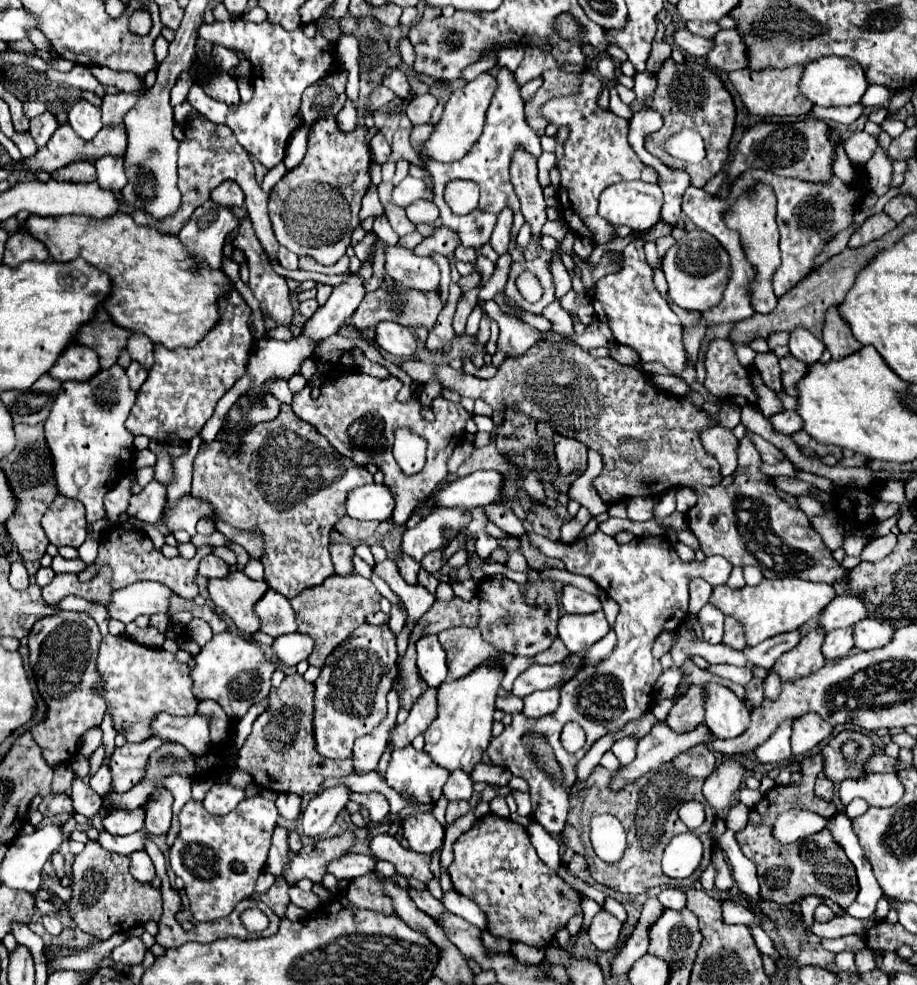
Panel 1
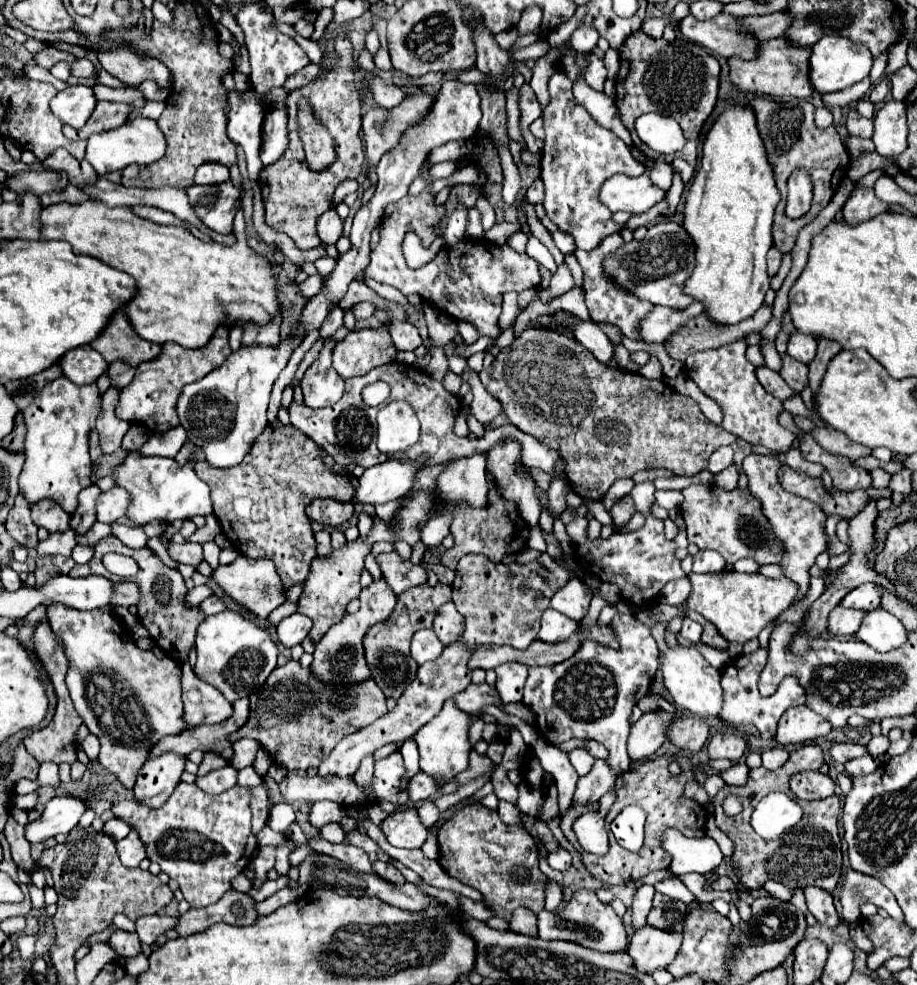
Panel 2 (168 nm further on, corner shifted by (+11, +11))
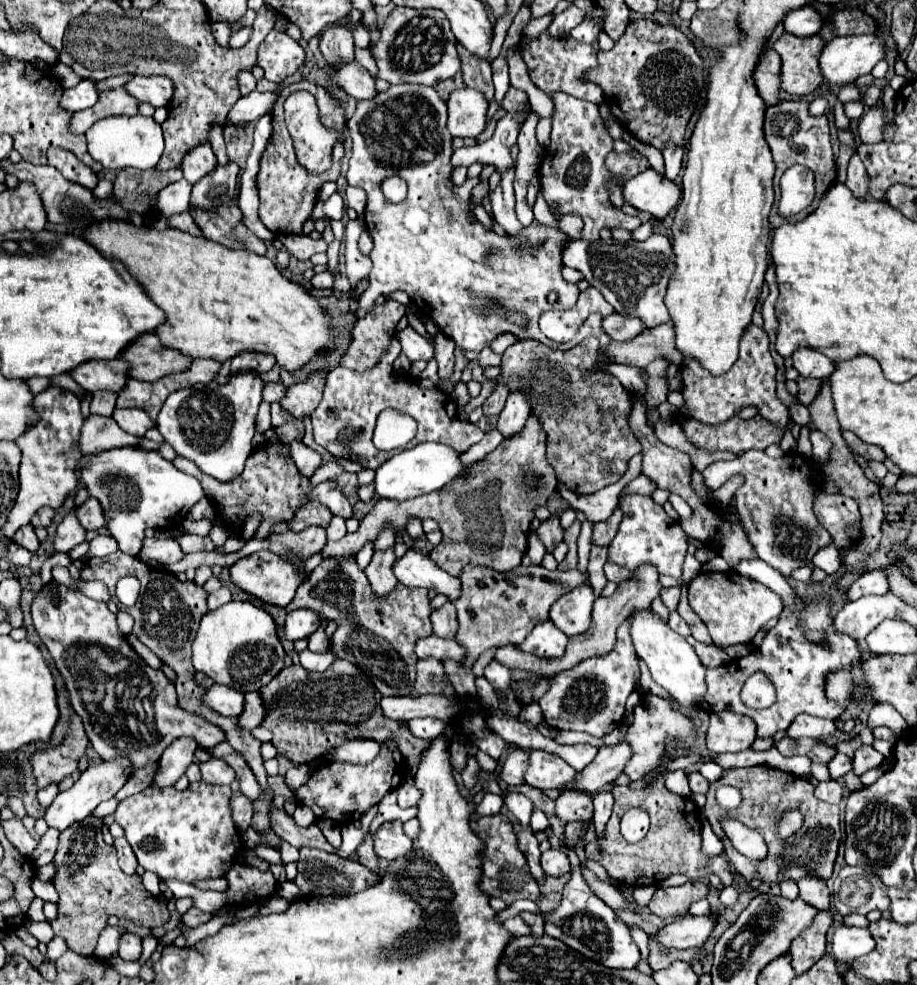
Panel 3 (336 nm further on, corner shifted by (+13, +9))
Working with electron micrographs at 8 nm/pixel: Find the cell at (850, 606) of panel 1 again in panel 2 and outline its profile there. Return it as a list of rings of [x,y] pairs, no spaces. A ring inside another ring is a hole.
[[[861,584],[855,590],[851,590],[841,604],[845,608],[857,608],[857,610],[875,610],[881,604],[883,588],[877,584]]]

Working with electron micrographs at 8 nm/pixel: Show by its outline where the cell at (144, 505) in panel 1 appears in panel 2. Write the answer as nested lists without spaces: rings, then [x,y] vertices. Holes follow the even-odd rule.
[[[111,488],[107,492],[103,492],[99,498],[97,498],[97,508],[95,508],[95,516],[97,516],[97,522],[103,522],[103,524],[113,524],[115,520],[123,518],[125,516],[125,508],[129,506],[131,498],[129,494],[123,490],[123,488]]]

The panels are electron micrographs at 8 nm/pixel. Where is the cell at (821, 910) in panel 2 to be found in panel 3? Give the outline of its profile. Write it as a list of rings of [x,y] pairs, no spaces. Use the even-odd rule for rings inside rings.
[[[801,878],[797,886],[799,886],[799,898],[809,906],[817,908],[819,912],[825,912],[831,908],[829,888],[825,882],[819,882],[819,878]]]

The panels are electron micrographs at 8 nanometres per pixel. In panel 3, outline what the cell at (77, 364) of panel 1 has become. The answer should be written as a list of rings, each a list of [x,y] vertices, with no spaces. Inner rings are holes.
[[[121,358],[115,360],[87,360],[73,368],[69,376],[87,392],[113,390],[119,392],[127,380],[127,362]]]

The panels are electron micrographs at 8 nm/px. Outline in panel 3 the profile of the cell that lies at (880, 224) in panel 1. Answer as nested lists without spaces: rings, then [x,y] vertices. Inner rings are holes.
[[[857,154],[851,156],[845,186],[853,192],[855,198],[859,198],[859,200],[869,198],[869,174],[867,174],[867,170],[865,170],[865,166]]]

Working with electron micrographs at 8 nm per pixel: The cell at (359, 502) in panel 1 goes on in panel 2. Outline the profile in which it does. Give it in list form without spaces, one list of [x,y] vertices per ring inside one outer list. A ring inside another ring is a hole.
[[[427,456],[415,460],[393,458],[371,466],[359,478],[357,500],[363,504],[383,504],[407,496],[415,486],[415,474],[427,468]]]

